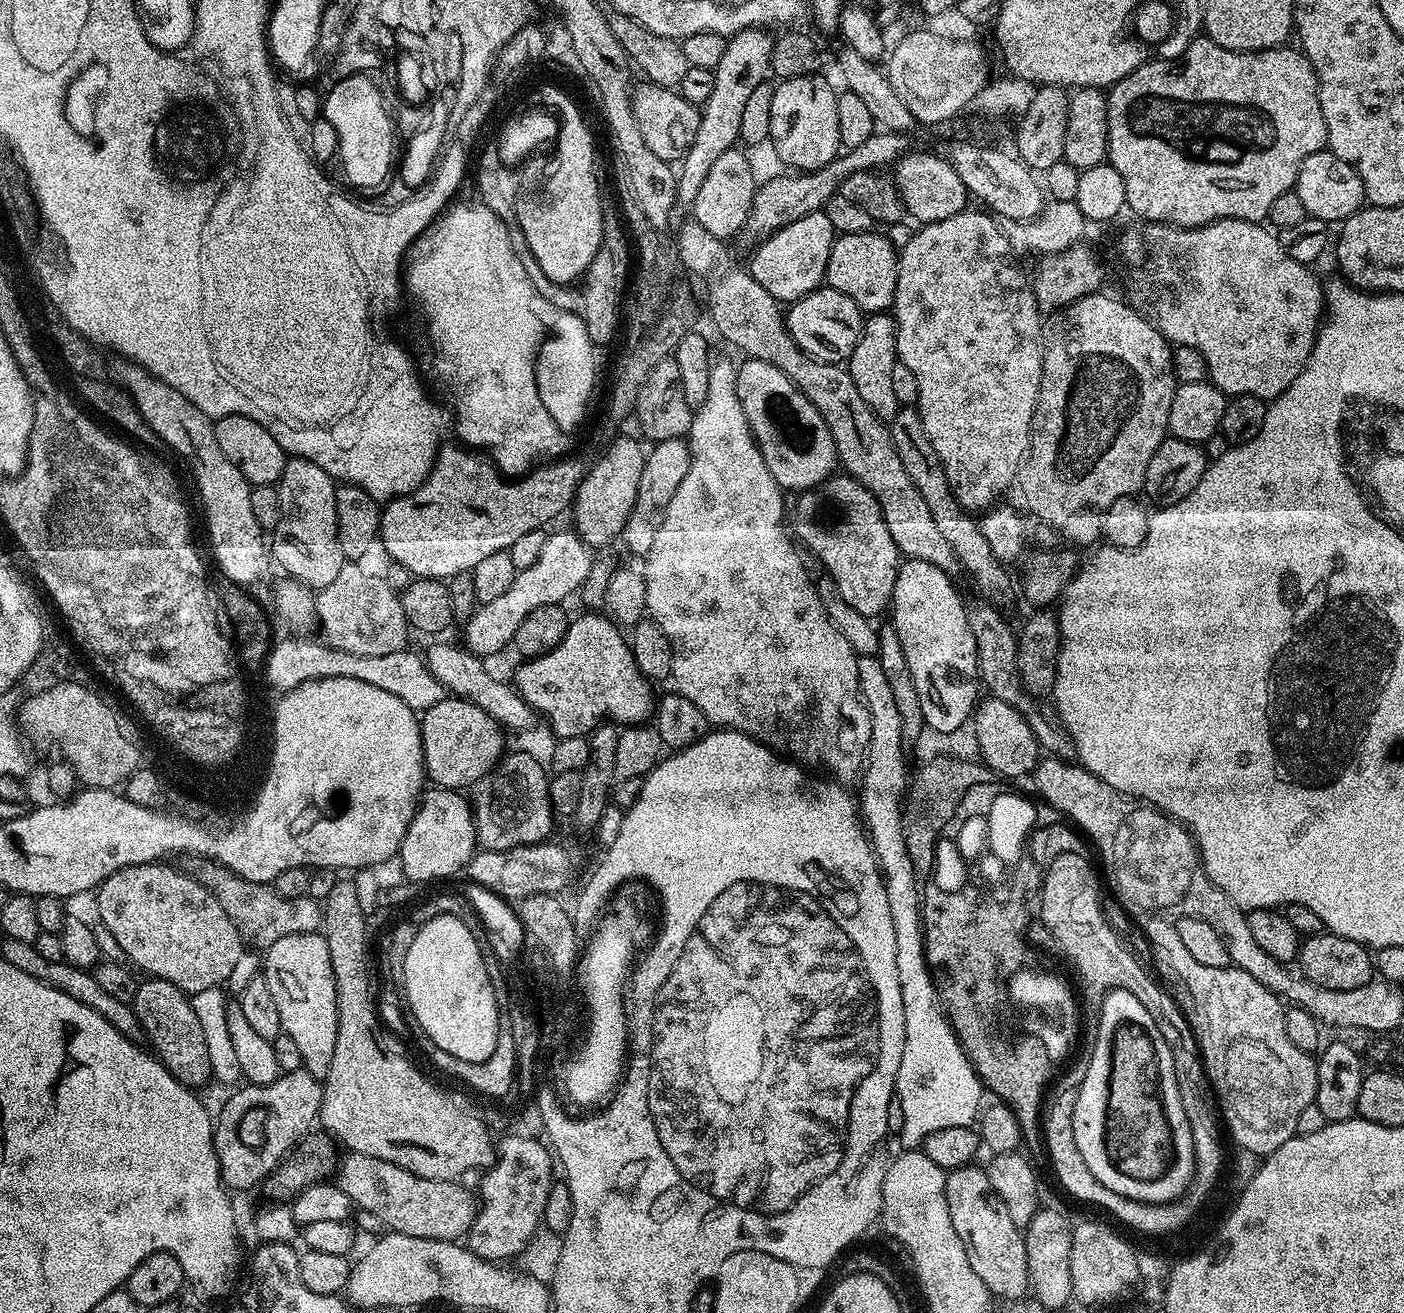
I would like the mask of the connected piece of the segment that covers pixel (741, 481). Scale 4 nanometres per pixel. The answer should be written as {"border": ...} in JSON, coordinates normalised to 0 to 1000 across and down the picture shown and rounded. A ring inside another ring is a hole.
{"border":[[[516,271],[511,272],[511,274],[509,272],[504,278],[506,297],[503,297],[503,306],[500,306],[500,309],[495,312],[493,324],[489,333],[491,343],[491,355],[489,358],[489,364],[486,364],[486,370],[480,373],[480,379],[477,379],[477,385],[474,385],[474,395],[472,395],[472,401],[469,403],[466,416],[463,416],[462,423],[458,427],[459,430],[457,430],[460,443],[461,468],[479,490],[477,518],[478,520],[481,520],[479,521],[481,526],[491,532],[491,535],[494,535],[494,538],[497,538],[497,541],[503,544],[505,552],[513,556],[521,556],[536,561],[546,570],[549,570],[551,573],[566,579],[571,583],[582,582],[583,584],[593,588],[590,589],[595,592],[596,595],[605,596],[604,594],[607,593],[609,595],[613,590],[615,577],[618,575],[621,549],[618,539],[615,537],[615,531],[613,529],[611,500],[605,489],[600,486],[600,483],[588,468],[581,452],[579,439],[575,438],[571,421],[567,421],[568,415],[562,403],[561,405],[558,403],[559,375],[551,364],[551,361],[548,361],[538,334],[536,334],[534,324],[531,321],[531,312],[528,312],[528,306],[526,303],[524,296],[524,282],[525,278],[521,277]]]}

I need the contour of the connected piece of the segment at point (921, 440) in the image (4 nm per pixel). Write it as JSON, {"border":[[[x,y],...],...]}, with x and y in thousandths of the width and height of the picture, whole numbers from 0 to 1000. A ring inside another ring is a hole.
{"border":[[[642,309],[638,313],[637,318],[634,321],[634,328],[637,337],[637,343],[640,343],[640,349],[642,349],[642,356],[645,356],[645,361],[648,361],[648,367],[651,367],[651,370],[654,370],[654,376],[657,376],[657,382],[662,387],[662,391],[665,391],[665,398],[668,398],[668,404],[671,406],[671,410],[674,410],[674,413],[677,413],[677,419],[681,420],[686,435],[687,436],[689,435],[692,438],[693,443],[701,450],[699,454],[703,459],[706,460],[707,463],[717,465],[721,460],[722,442],[721,445],[720,440],[718,439],[719,433],[716,430],[712,430],[711,425],[708,425],[708,419],[705,419],[705,413],[702,413],[697,398],[687,388],[684,387],[682,382],[681,377],[679,376],[677,367],[674,364],[674,358],[671,355],[671,352],[660,331],[660,324],[655,320],[655,313],[652,310]]]}

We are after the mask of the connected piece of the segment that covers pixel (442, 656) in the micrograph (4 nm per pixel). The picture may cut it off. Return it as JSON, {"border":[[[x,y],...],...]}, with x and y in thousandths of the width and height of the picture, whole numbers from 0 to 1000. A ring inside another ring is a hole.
{"border":[[[308,490],[305,494],[305,497],[302,497],[301,500],[306,511],[323,531],[340,536],[360,555],[376,558],[382,551],[383,551],[382,542],[372,532],[364,520],[358,521],[358,519],[353,518],[353,513],[345,506],[347,505],[343,500],[337,500],[330,493],[324,494],[322,490]]]}

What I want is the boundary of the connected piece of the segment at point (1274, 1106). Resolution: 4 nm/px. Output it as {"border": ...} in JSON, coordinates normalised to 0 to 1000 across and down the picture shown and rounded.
{"border":[[[821,699],[817,701],[818,703],[815,707],[815,713],[818,715],[818,722],[821,724],[821,728],[823,730],[823,737],[829,743],[833,743],[835,746],[838,746],[842,752],[846,755],[848,761],[852,764],[852,768],[855,770],[855,777],[858,779],[858,789],[854,790],[853,794],[856,799],[856,807],[858,808],[858,817],[860,819],[860,824],[863,831],[865,832],[865,840],[868,842],[868,849],[870,851],[871,858],[877,864],[878,872],[880,874],[887,874],[890,876],[894,880],[902,881],[907,876],[910,876],[910,873],[913,873],[920,865],[923,864],[923,858],[925,858],[925,851],[927,849],[927,845],[930,845],[930,842],[933,842],[937,837],[937,828],[939,827],[939,815],[937,814],[937,807],[935,802],[925,800],[925,797],[922,797],[922,794],[919,794],[919,791],[916,791],[916,778],[915,778],[915,765],[912,759],[907,758],[905,754],[902,754],[902,751],[899,751],[899,748],[896,748],[896,745],[890,745],[890,742],[887,742],[887,739],[880,736],[874,737],[868,737],[868,736],[856,736],[856,733],[853,733],[851,730],[848,730],[845,720],[842,717],[842,714],[839,714],[839,708],[837,703],[832,699]]]}

